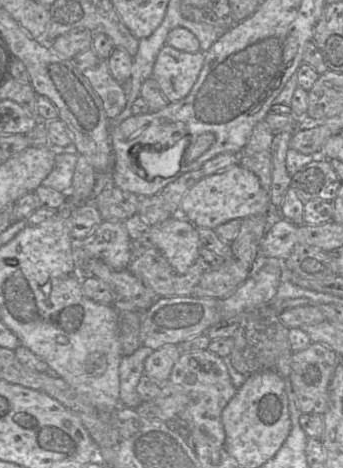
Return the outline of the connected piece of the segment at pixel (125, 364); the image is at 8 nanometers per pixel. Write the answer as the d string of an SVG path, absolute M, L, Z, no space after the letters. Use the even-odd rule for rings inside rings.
M140 347L133 354L123 356L120 367L120 404L128 408L136 408L142 400L137 393L137 386L144 375L144 361L154 350Z

